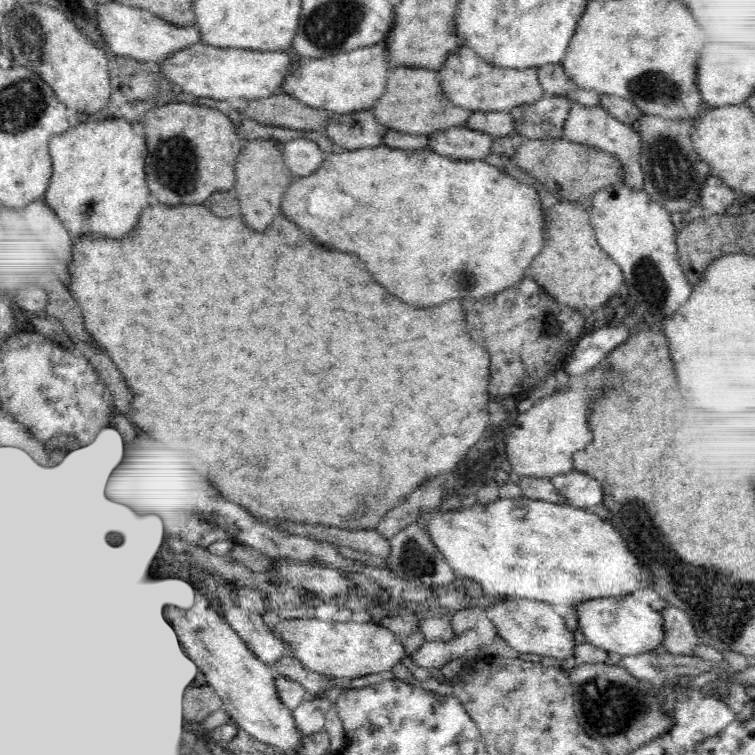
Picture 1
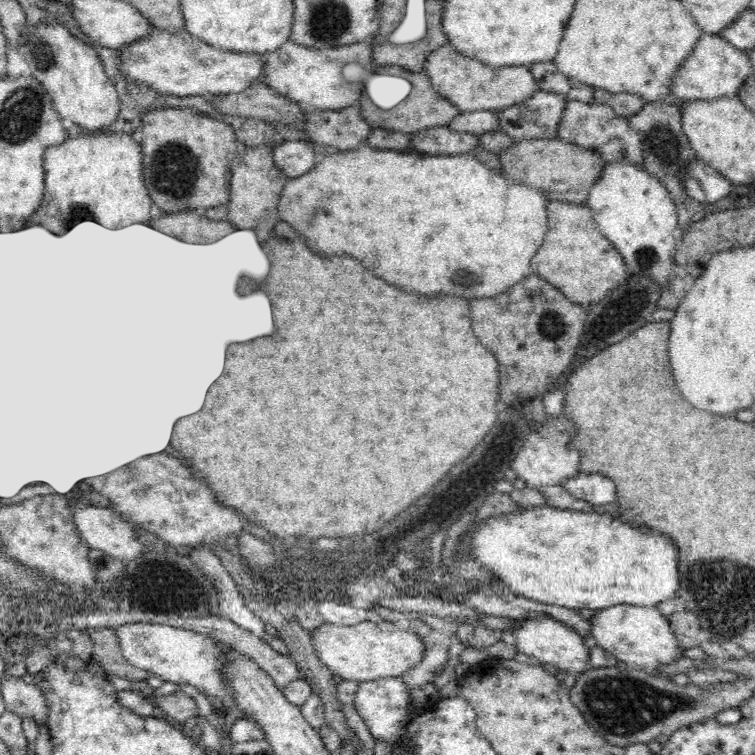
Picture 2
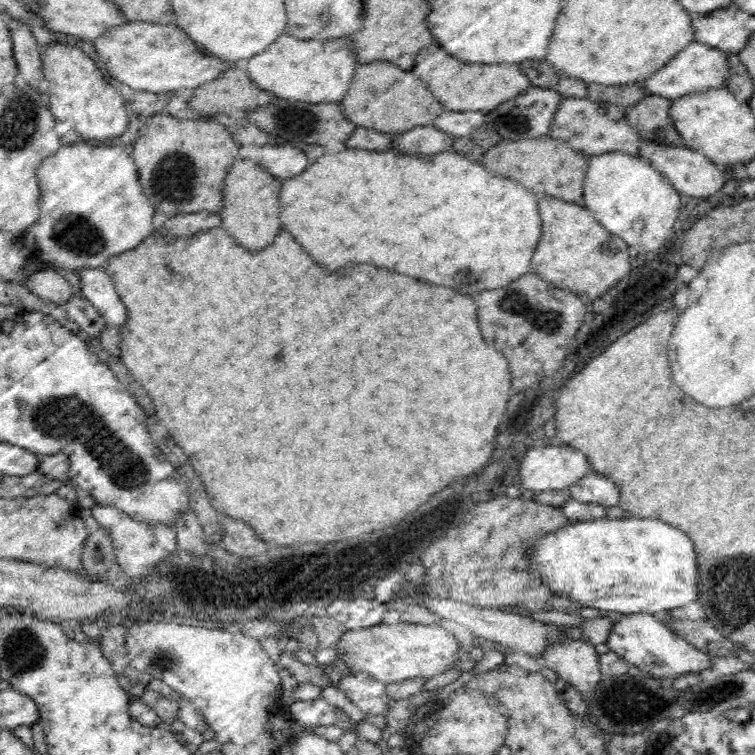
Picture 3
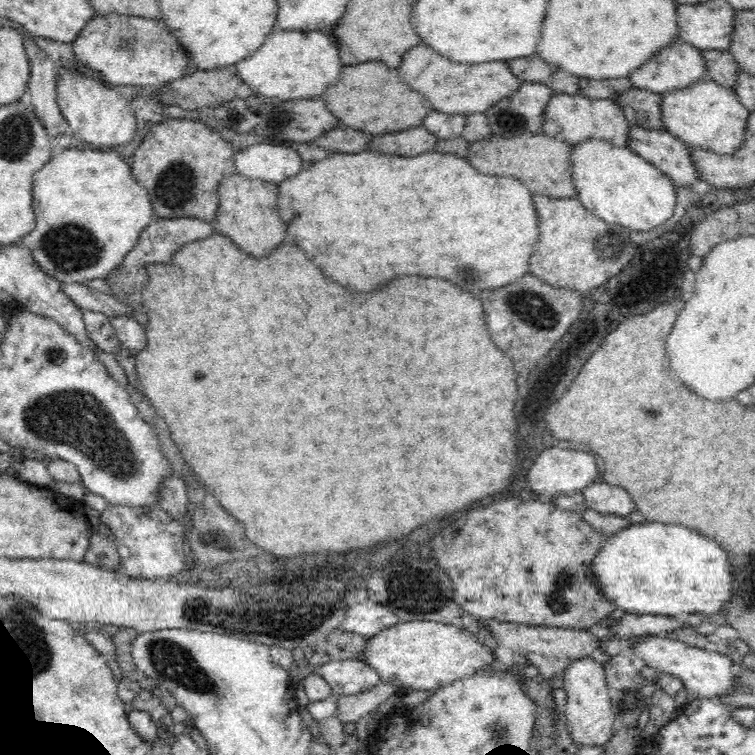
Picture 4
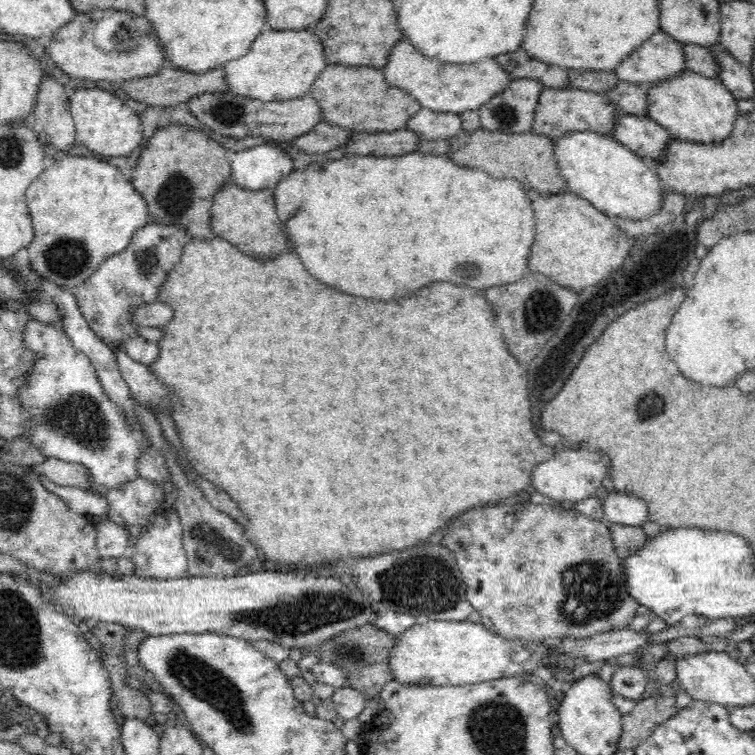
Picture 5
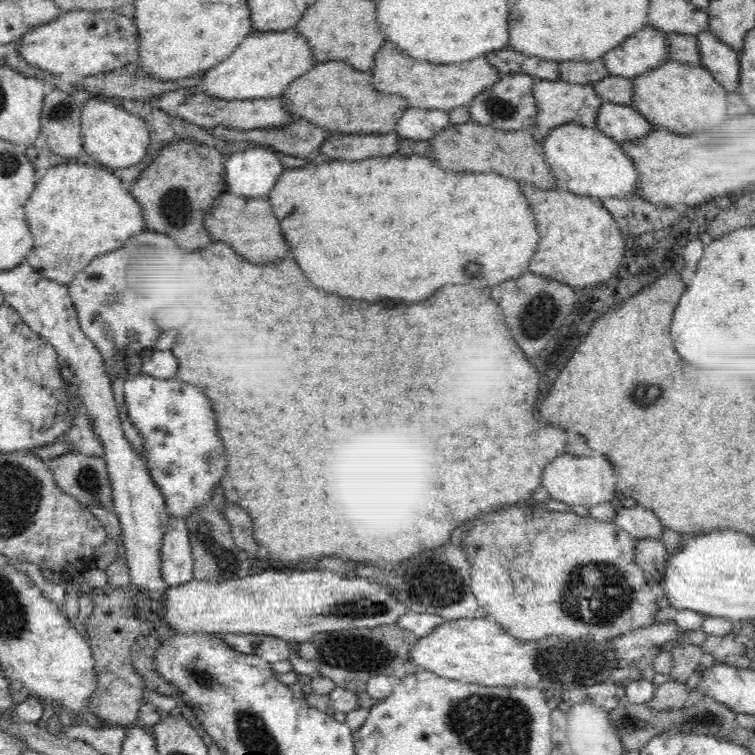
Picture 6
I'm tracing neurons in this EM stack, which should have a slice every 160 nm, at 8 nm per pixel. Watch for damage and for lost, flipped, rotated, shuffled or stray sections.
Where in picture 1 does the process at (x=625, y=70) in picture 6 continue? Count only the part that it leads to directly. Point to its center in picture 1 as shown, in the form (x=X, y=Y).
(x=727, y=72)

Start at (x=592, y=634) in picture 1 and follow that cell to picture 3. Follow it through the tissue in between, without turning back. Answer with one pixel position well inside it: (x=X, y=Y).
(x=650, y=644)

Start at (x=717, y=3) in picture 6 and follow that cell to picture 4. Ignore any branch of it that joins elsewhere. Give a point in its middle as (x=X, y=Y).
(x=750, y=42)

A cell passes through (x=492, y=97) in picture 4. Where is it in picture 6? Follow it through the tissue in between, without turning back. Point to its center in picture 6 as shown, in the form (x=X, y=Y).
(x=445, y=87)

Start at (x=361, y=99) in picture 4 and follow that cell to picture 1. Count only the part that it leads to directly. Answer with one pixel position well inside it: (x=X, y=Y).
(x=413, y=102)

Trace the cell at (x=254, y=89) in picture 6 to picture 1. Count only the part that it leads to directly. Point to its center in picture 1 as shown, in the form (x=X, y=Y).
(x=344, y=84)

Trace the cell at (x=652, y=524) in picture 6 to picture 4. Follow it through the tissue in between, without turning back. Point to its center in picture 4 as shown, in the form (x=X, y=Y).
(x=610, y=500)

